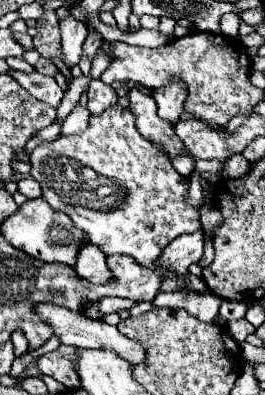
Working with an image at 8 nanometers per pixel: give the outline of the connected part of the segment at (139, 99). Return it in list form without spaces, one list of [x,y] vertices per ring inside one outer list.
[[[132,89],[128,93],[128,109],[132,111],[134,119],[136,119],[136,129],[148,137],[150,141],[158,143],[164,147],[166,155],[170,159],[174,159],[180,153],[186,153],[182,141],[176,137],[174,127],[158,117],[158,109],[156,109],[156,101],[152,95],[144,95],[138,89]]]

